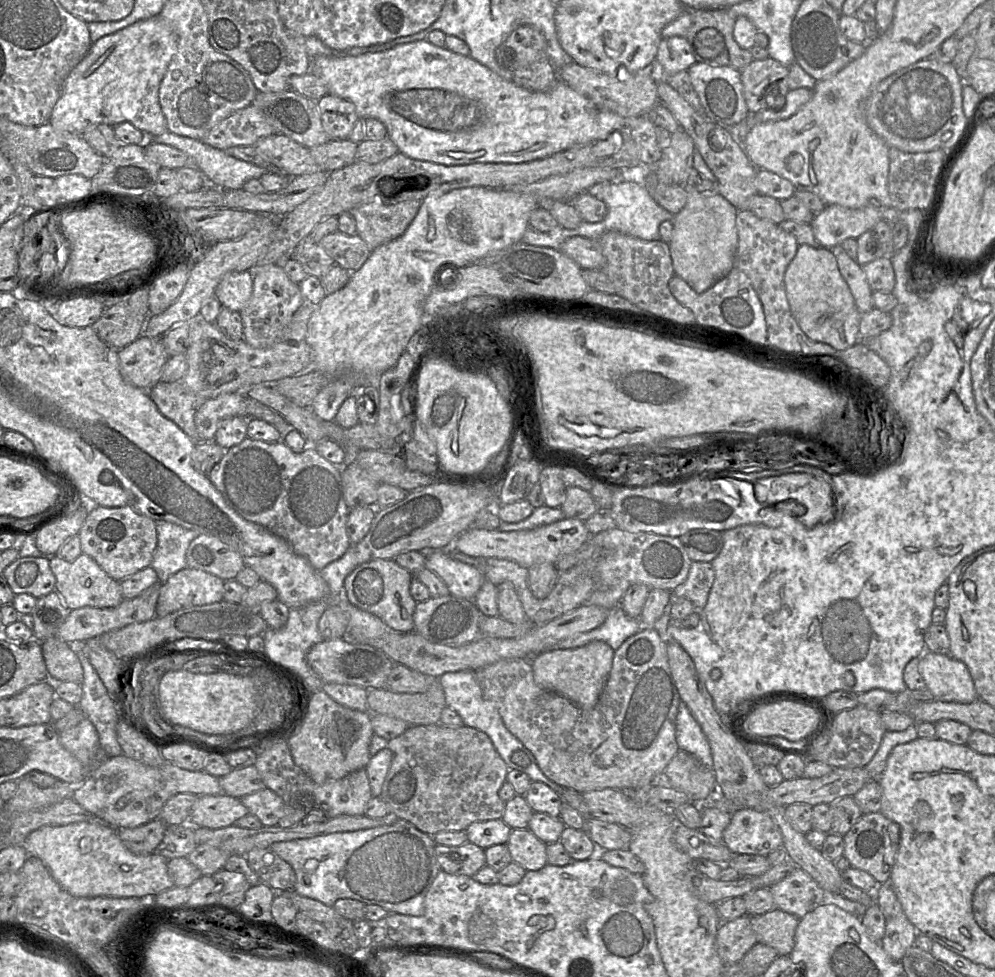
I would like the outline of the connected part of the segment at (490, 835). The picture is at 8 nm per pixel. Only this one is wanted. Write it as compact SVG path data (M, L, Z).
M502 819L474 822L466 829L467 842L482 849L507 844L511 831Z

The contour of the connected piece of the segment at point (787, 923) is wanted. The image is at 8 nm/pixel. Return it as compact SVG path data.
M777 908L751 916L751 925L758 943L776 949L780 956L789 955L793 950L798 923L799 918Z

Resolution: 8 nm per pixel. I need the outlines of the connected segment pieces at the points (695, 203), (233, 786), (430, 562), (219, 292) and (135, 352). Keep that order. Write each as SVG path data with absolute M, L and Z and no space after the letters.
M687 186L684 187L687 189L687 202L683 209L671 219L673 234L669 242L670 255L674 274L686 281L697 293L703 293L724 278L733 267L738 247L736 227L738 209L716 191L703 194Z
M254 765L232 769L227 775L220 777L219 782L224 794L239 799L266 788Z
M443 549L429 550L425 559L425 567L438 575L455 597L474 600L486 580L478 567L454 559Z
M250 271L230 272L218 284L214 296L222 307L240 312L249 302L253 291L253 275Z
M140 336L118 350L120 370L130 384L149 390L162 378L163 368L170 358L161 338Z

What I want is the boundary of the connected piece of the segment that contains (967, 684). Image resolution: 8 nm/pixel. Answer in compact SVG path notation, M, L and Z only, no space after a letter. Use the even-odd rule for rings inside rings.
M925 651L919 672L936 700L970 703L979 699L969 669L950 654Z

